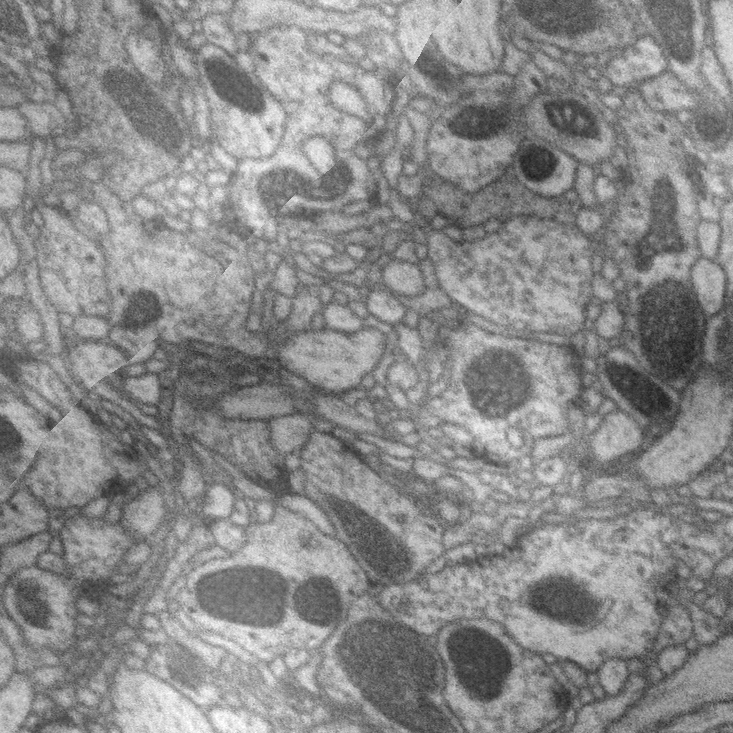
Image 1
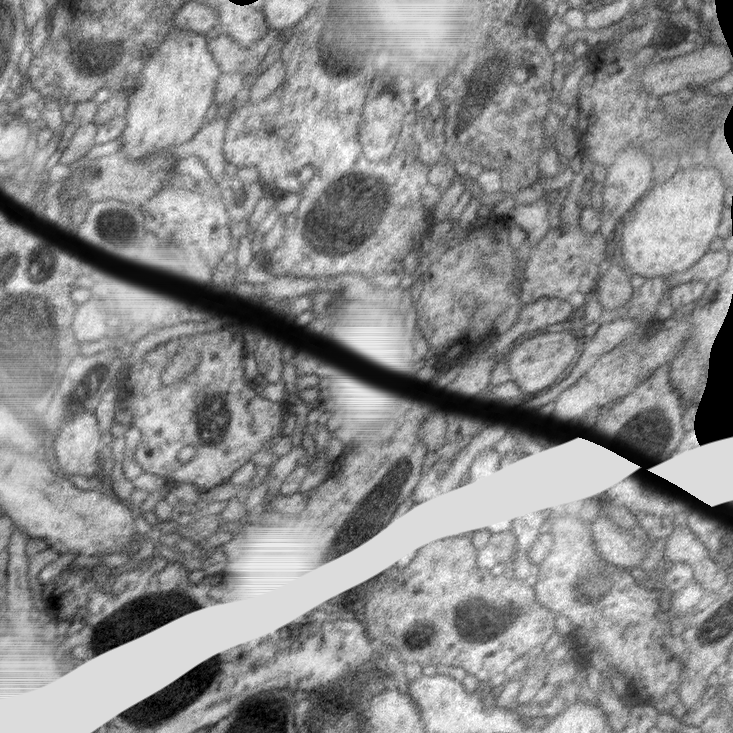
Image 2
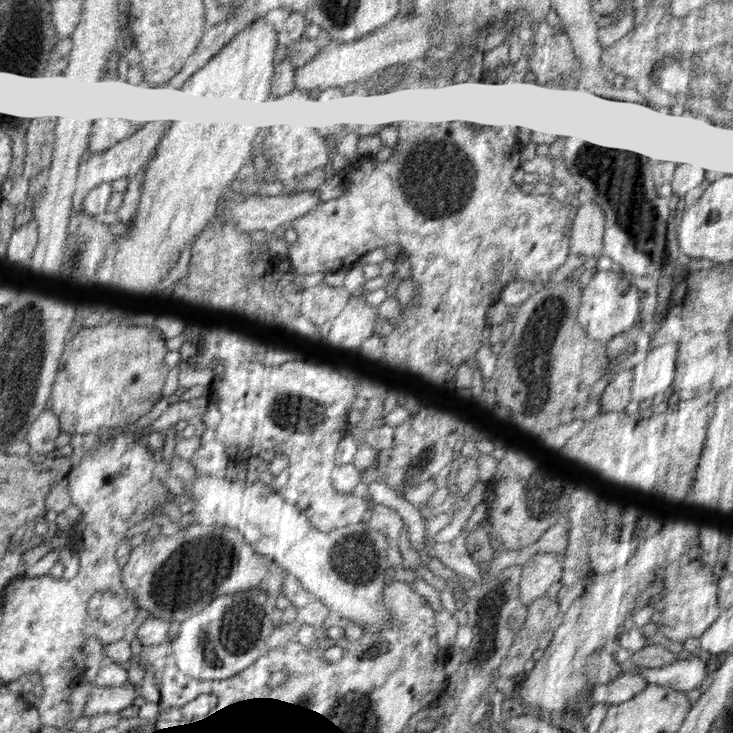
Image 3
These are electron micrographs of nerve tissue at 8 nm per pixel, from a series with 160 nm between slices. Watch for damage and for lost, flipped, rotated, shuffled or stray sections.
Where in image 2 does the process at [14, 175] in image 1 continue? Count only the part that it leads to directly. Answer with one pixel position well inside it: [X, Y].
[630, 175]

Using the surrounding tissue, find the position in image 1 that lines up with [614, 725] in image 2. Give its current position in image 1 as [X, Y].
[125, 714]

